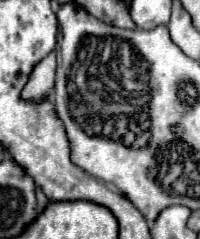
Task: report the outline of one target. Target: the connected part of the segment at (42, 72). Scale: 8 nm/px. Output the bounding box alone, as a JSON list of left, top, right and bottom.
[20,48,58,104]

